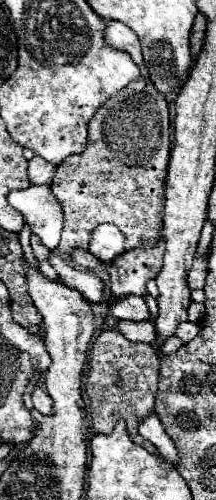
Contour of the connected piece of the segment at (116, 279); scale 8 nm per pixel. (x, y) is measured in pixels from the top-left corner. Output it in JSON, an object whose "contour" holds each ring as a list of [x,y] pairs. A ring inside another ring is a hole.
{"contour":[[[160,238],[154,248],[136,248],[120,254],[110,264],[110,298],[126,298],[126,296],[144,296],[146,282],[156,278],[162,266],[164,256],[164,240]]]}

